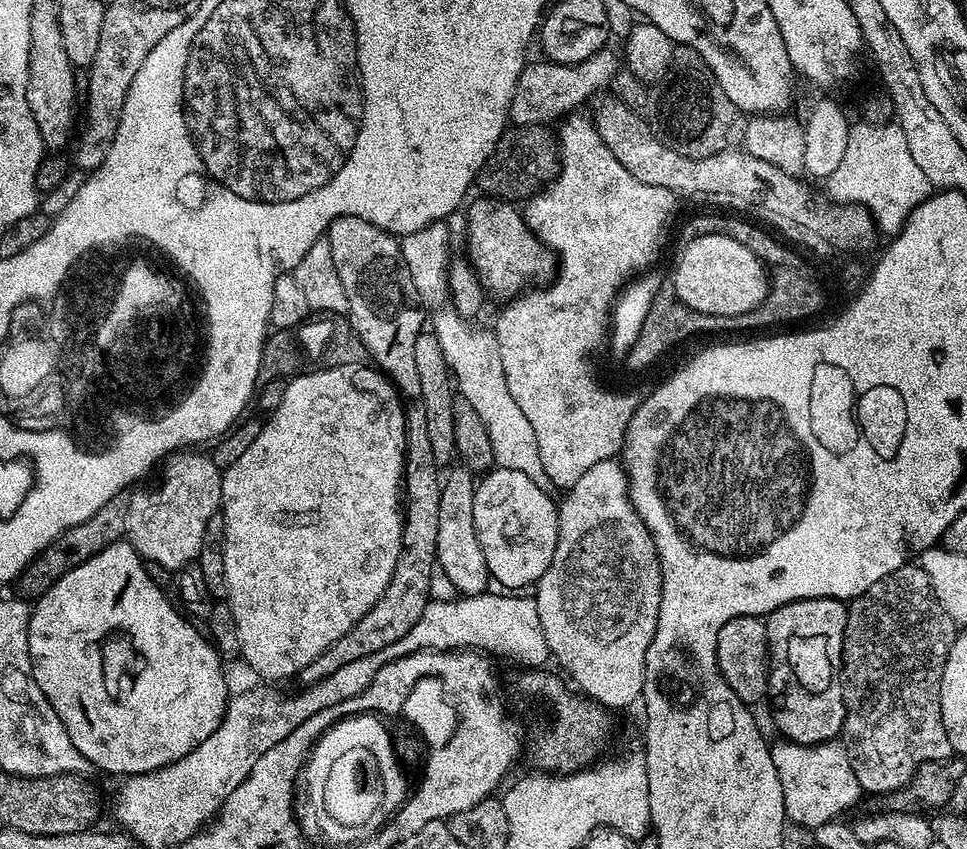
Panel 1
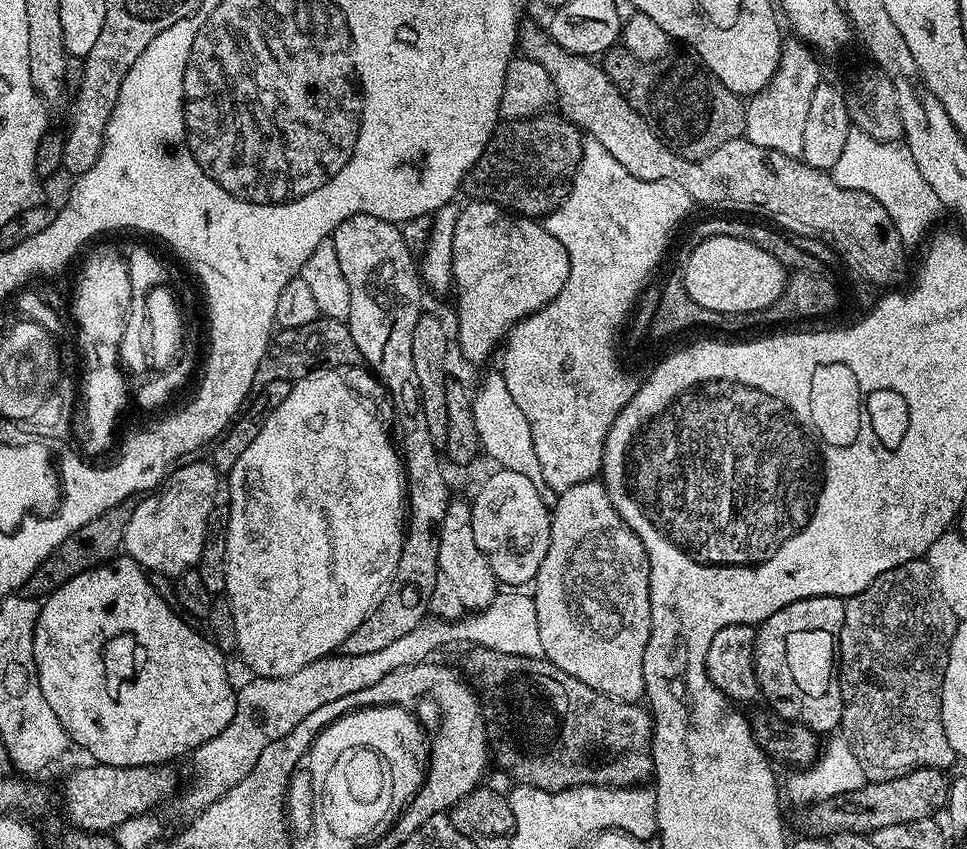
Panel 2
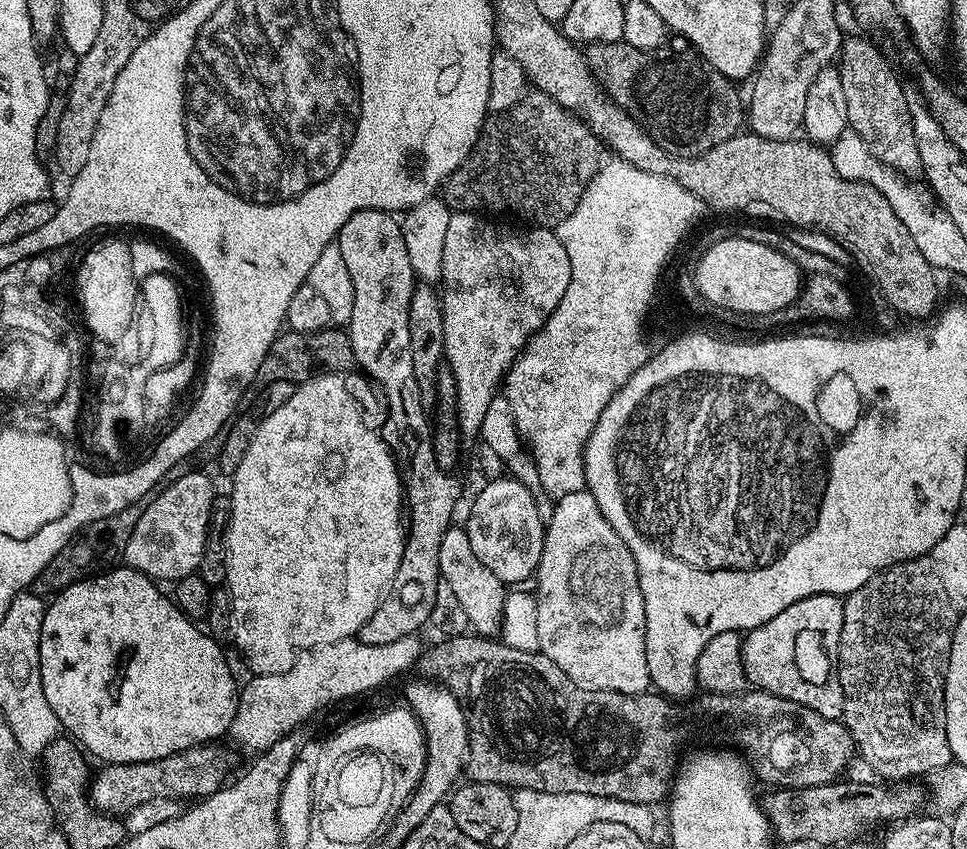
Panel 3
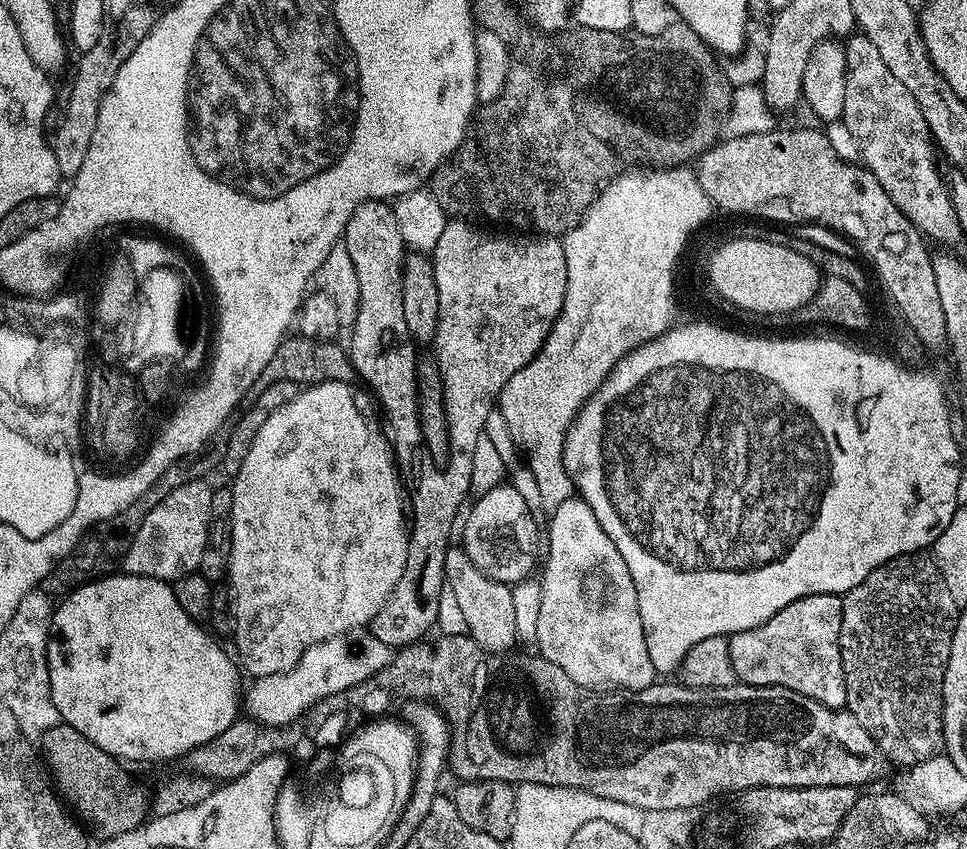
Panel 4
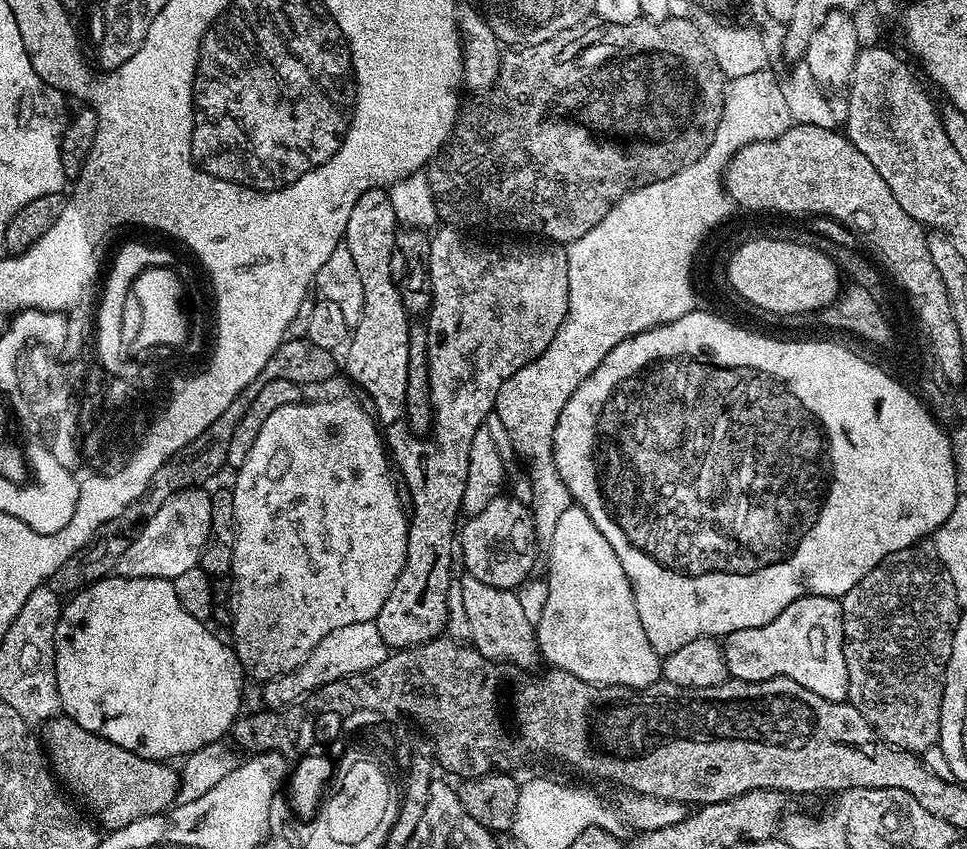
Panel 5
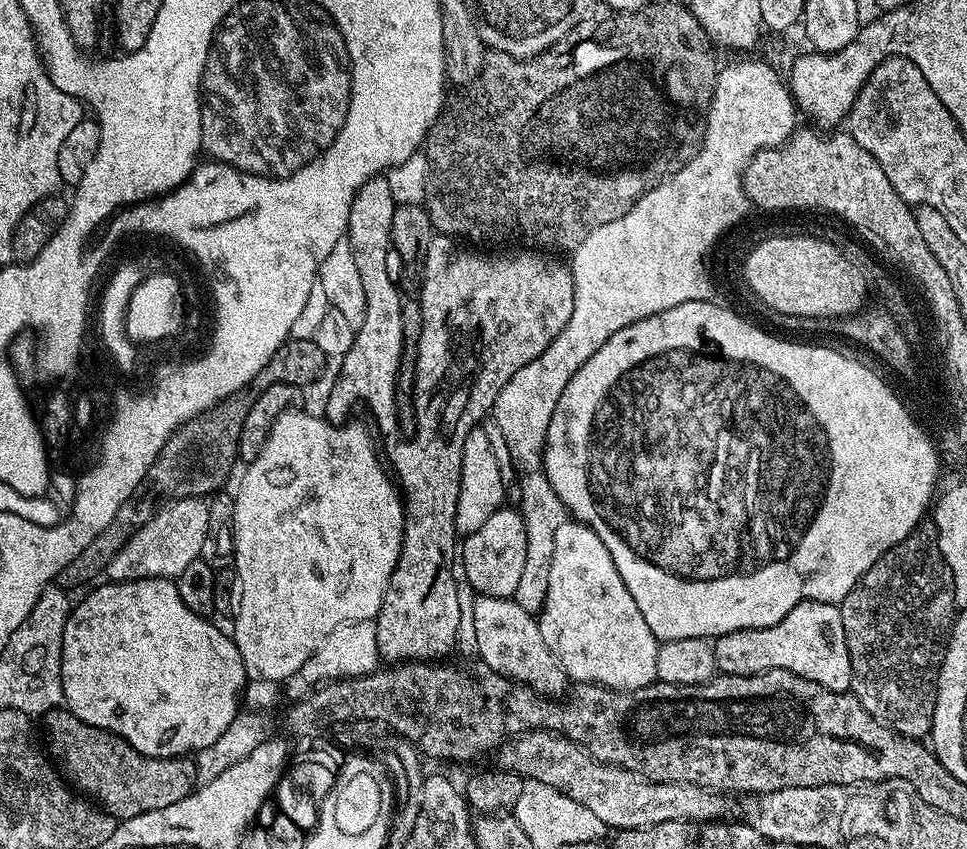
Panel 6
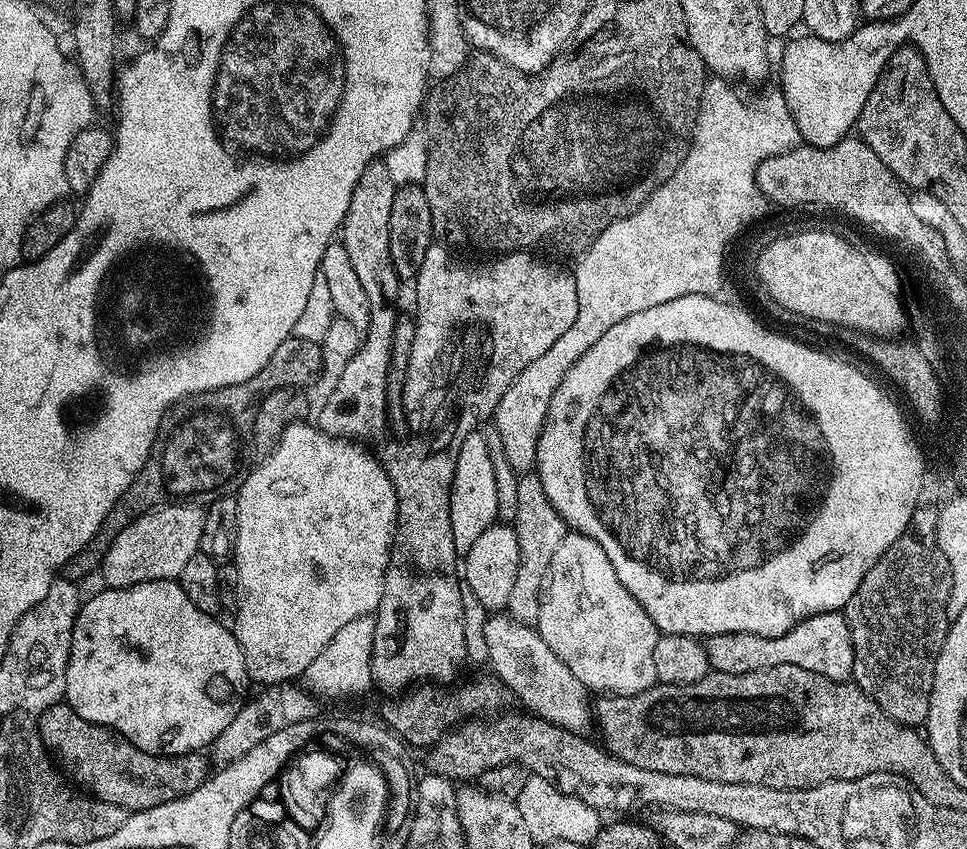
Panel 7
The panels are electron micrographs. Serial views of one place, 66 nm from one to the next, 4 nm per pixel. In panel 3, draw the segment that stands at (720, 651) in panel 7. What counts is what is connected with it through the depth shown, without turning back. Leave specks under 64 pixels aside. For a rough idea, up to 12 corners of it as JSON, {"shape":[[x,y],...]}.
{"shape":[[818,594],[747,629],[753,689],[839,721],[844,600]]}

